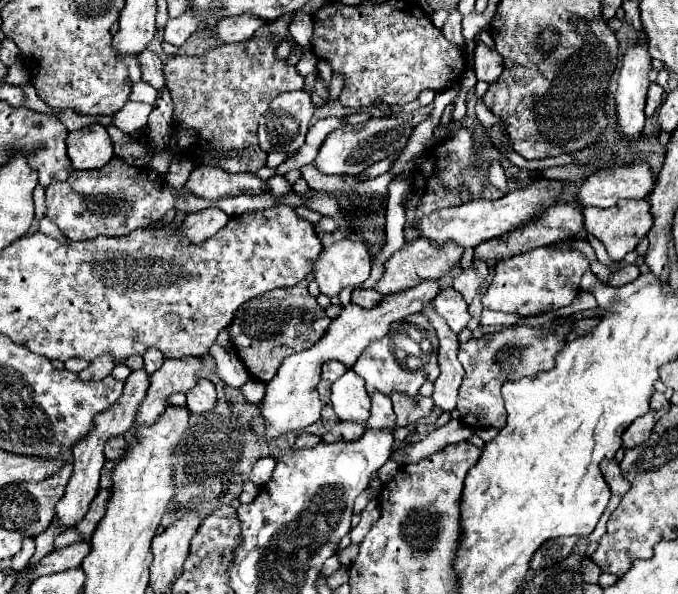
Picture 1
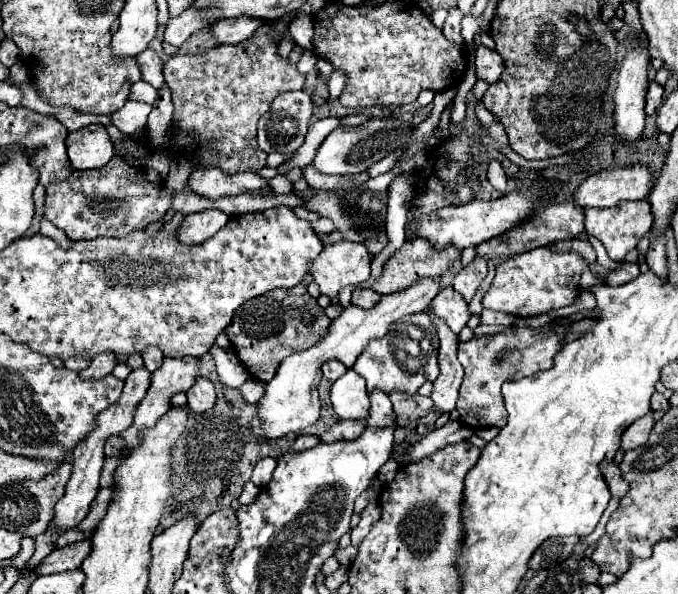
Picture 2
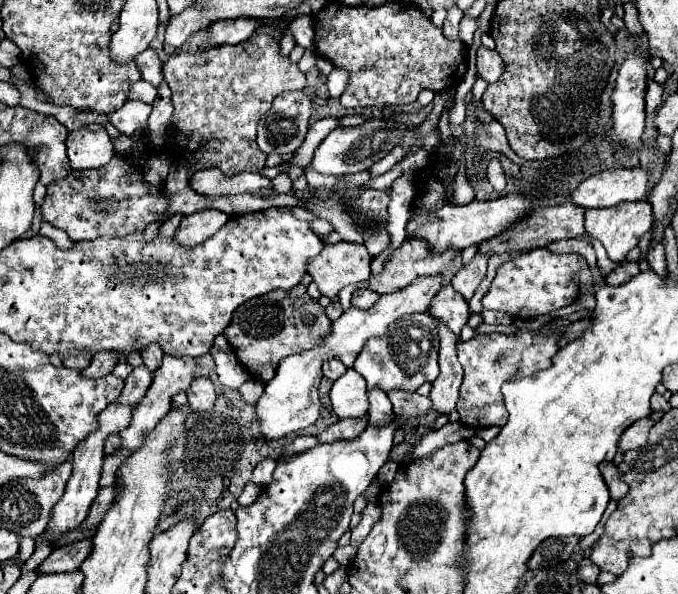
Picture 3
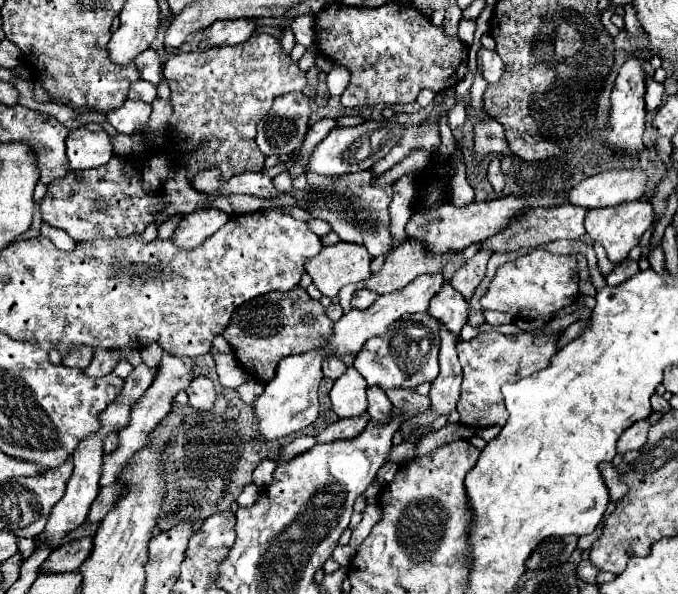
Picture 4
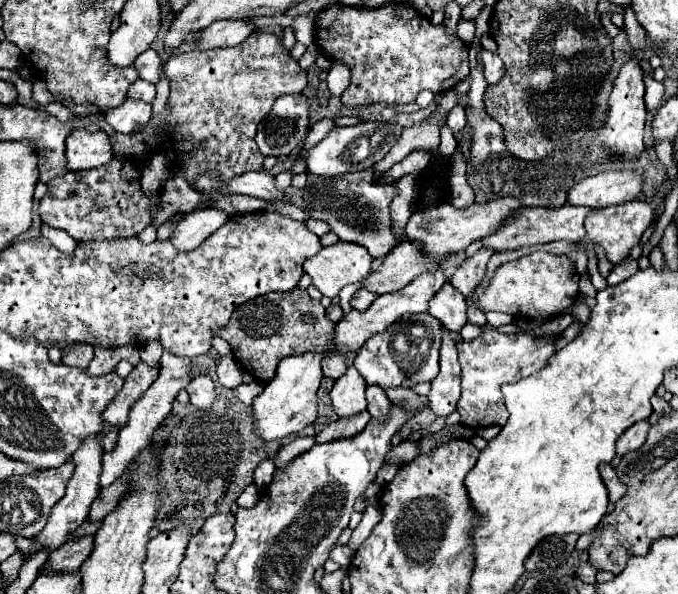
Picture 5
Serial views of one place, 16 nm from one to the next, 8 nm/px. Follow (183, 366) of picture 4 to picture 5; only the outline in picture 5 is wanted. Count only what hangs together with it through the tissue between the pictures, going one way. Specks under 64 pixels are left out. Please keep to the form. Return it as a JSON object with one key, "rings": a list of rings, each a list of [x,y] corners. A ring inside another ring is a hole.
{"rings":[[[164,350],[162,360],[160,360],[160,374],[158,380],[144,392],[144,396],[130,408],[128,414],[128,422],[120,428],[118,432],[118,444],[112,452],[104,452],[102,456],[102,476],[100,476],[100,488],[110,486],[116,478],[120,478],[124,474],[124,468],[128,468],[132,464],[132,460],[150,446],[152,442],[152,434],[156,432],[156,428],[162,424],[162,420],[172,412],[172,402],[176,398],[176,394],[188,386],[190,382],[190,360],[176,356],[168,350]]]}

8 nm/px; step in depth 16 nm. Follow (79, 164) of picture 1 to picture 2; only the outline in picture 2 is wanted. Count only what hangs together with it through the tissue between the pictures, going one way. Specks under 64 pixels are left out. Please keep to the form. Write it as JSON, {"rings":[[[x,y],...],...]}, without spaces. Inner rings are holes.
{"rings":[[[92,124],[92,130],[80,128],[66,138],[68,158],[74,170],[102,168],[114,156],[114,144],[104,126]]]}

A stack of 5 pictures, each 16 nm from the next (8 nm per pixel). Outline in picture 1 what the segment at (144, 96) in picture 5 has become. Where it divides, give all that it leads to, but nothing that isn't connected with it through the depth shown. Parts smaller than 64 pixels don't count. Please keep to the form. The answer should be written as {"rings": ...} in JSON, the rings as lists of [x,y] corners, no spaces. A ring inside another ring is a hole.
{"rings":[[[142,80],[136,82],[132,86],[132,92],[130,92],[130,100],[138,100],[138,102],[146,102],[146,104],[154,104],[156,96],[158,96],[158,92],[150,84],[146,84]]]}

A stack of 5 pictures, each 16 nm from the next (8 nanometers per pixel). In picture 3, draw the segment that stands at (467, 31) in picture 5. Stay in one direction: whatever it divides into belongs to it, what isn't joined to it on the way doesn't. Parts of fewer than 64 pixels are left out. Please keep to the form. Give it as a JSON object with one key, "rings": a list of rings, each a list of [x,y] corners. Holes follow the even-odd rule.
{"rings":[[[464,18],[460,22],[460,40],[470,46],[472,44],[472,38],[474,38],[474,32],[478,28],[478,20],[476,18]]]}

